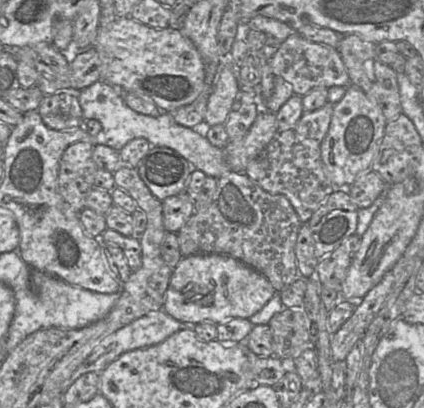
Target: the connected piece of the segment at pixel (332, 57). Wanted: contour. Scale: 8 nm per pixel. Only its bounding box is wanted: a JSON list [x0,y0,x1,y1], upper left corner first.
[268,31,350,96]

